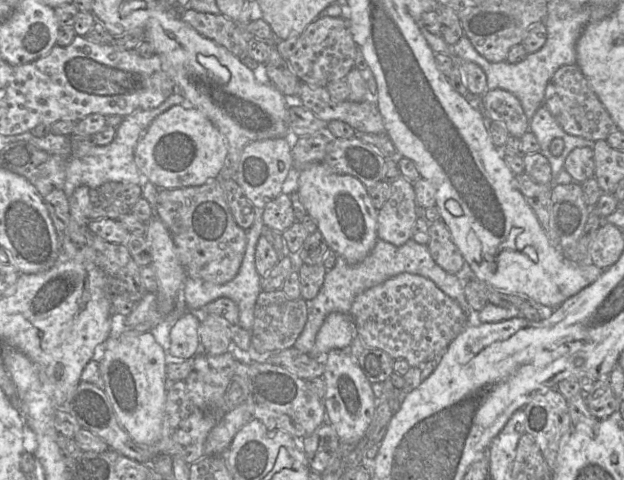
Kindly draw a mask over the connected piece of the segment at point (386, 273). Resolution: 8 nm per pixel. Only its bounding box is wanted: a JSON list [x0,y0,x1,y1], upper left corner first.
[293,238,477,354]

